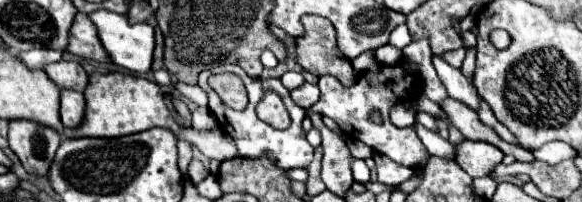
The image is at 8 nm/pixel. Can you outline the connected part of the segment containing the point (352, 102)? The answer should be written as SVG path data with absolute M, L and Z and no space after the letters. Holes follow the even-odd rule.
M401 65L379 67L377 71L365 71L365 73L359 75L355 85L351 85L351 87L343 87L335 77L323 75L319 79L321 99L313 105L313 111L317 111L319 115L331 117L341 127L345 137L363 141L375 153L387 155L389 159L393 159L393 161L397 161L397 163L401 163L405 167L423 167L429 161L431 155L427 153L425 145L417 137L415 129L413 127L399 129L389 121L389 109L397 101L403 101L403 99L409 99L411 95L417 95L419 89L415 85L419 85L419 79ZM375 111L381 113L381 123L375 123L371 119L371 115Z

